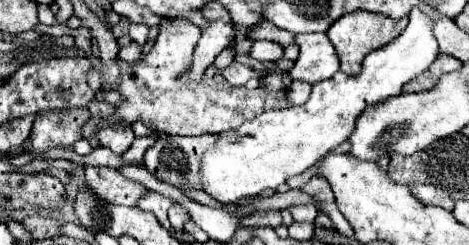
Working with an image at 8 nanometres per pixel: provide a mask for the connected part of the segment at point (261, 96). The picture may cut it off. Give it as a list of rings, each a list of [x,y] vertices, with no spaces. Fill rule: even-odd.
[[[161,17],[159,39],[151,51],[129,65],[121,75],[117,91],[125,97],[123,103],[115,107],[115,123],[135,123],[141,119],[145,125],[167,135],[203,135],[203,133],[223,133],[239,127],[247,119],[257,117],[267,109],[289,107],[285,91],[269,93],[261,87],[245,89],[231,87],[229,83],[189,83],[179,81],[179,75],[189,67],[191,55],[201,36],[201,29],[187,19],[167,19]]]

